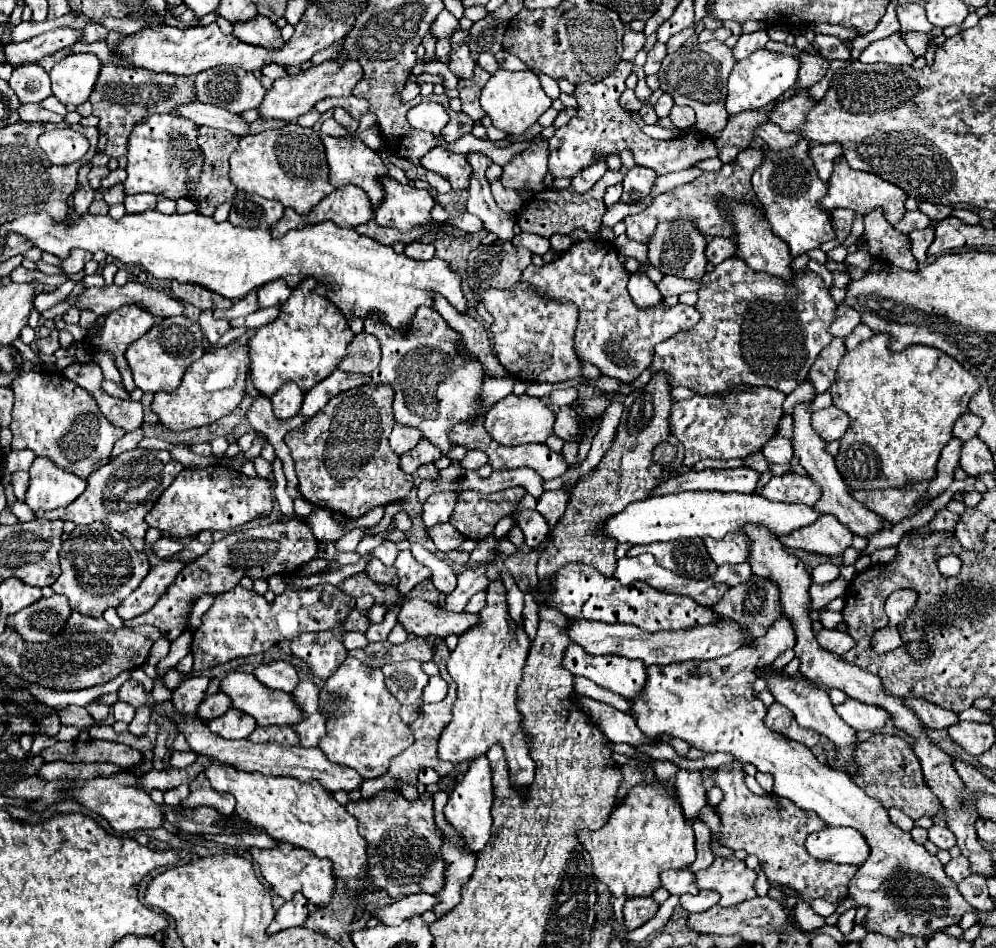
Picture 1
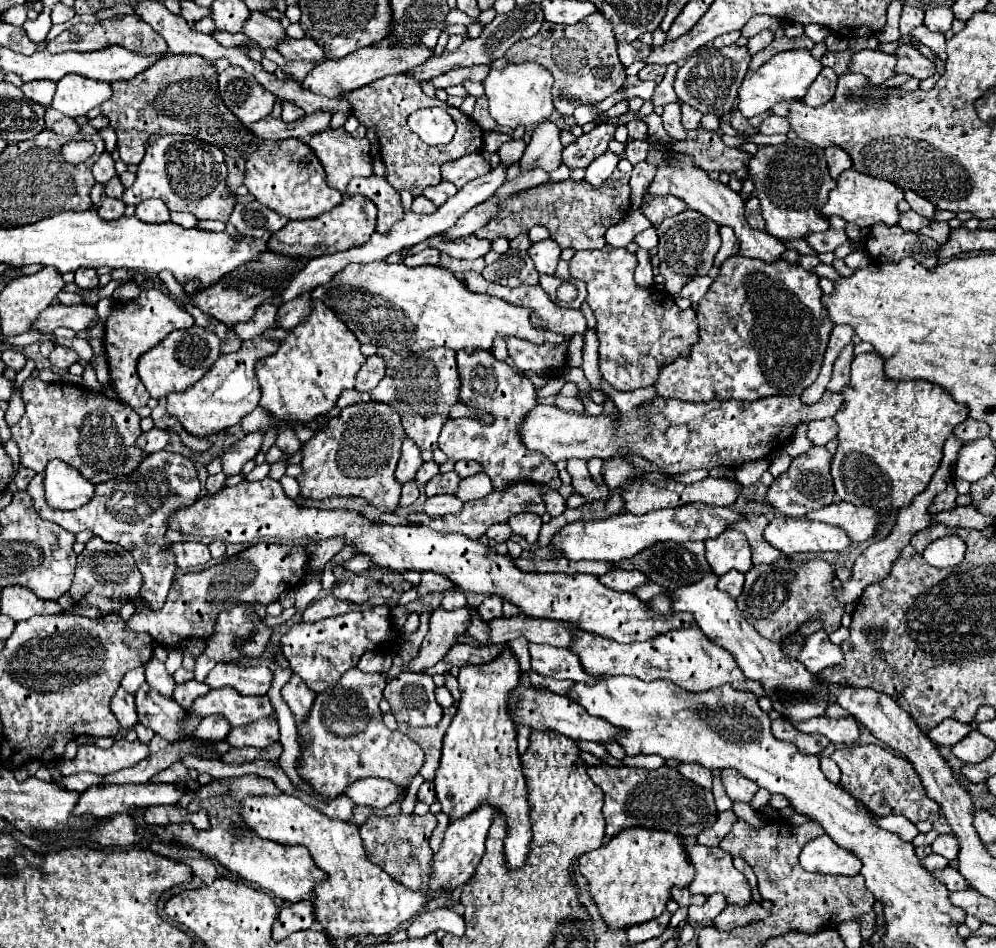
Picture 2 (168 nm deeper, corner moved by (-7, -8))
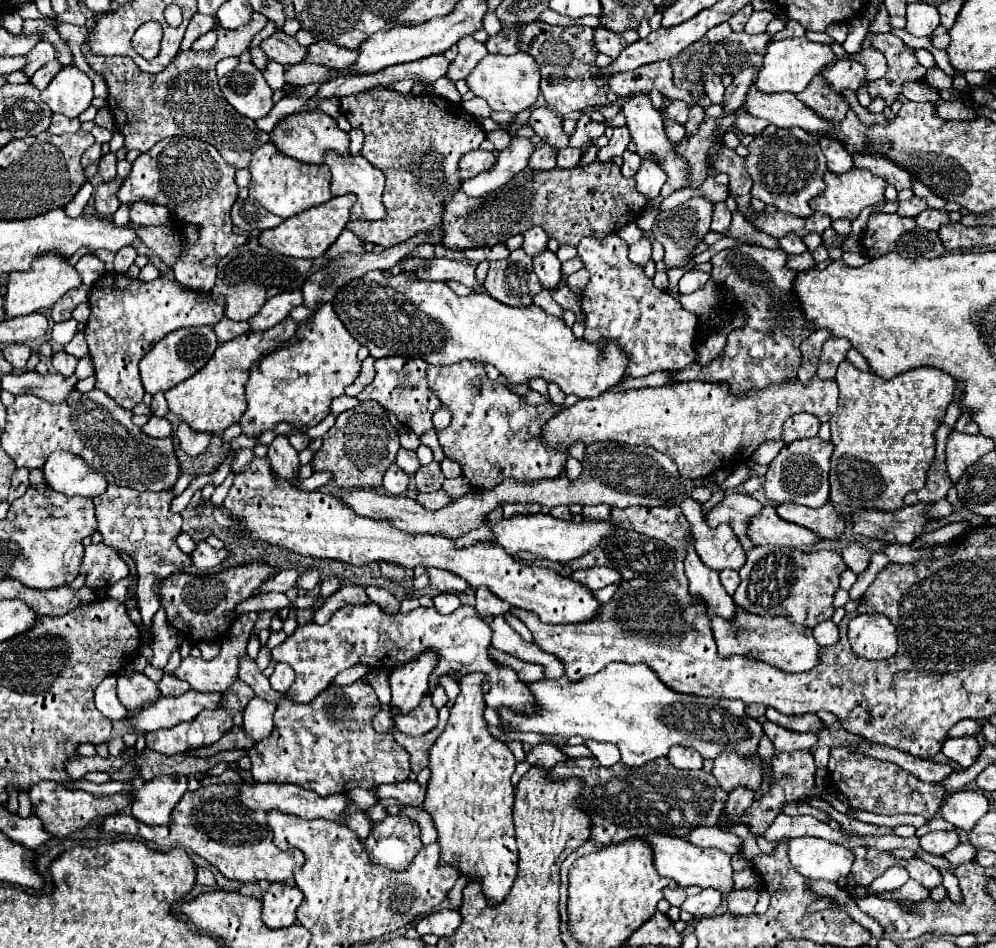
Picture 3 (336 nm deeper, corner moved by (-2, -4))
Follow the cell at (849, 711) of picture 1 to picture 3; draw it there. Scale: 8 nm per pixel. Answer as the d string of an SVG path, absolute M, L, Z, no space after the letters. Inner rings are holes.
M766 708L764 714L770 722L776 722L792 732L820 732L824 730L824 722L816 714L800 714L800 716L786 716L774 708Z

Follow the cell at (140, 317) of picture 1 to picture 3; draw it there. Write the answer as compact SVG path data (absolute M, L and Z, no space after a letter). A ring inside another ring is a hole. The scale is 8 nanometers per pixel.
M106 274L98 282L128 282L126 288L96 284L90 290L90 320L86 324L86 340L96 370L96 388L110 394L122 408L132 410L142 402L144 388L138 372L140 358L168 332L188 326L214 326L224 318L222 302L182 290L168 276L152 282L130 280L124 274Z

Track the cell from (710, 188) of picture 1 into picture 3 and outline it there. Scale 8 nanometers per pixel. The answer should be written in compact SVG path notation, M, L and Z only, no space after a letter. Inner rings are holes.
M644 158L634 180L636 180L638 192L644 194L648 200L646 210L652 210L652 202L660 196L660 188L666 182L666 174L662 174L662 170L658 170L658 166L654 166L654 162L646 162L646 158Z

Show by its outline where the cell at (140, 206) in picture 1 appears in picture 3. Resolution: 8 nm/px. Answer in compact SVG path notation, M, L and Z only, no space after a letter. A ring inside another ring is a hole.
M134 202L130 208L130 220L142 226L162 226L168 222L168 216L170 212L166 210L166 206L160 206L160 204Z

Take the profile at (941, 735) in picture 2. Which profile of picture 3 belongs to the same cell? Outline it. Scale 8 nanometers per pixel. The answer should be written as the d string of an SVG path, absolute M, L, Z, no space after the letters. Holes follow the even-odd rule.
M960 720L948 730L948 736L950 738L954 738L954 736L974 736L978 730L980 730L980 724L976 720Z

